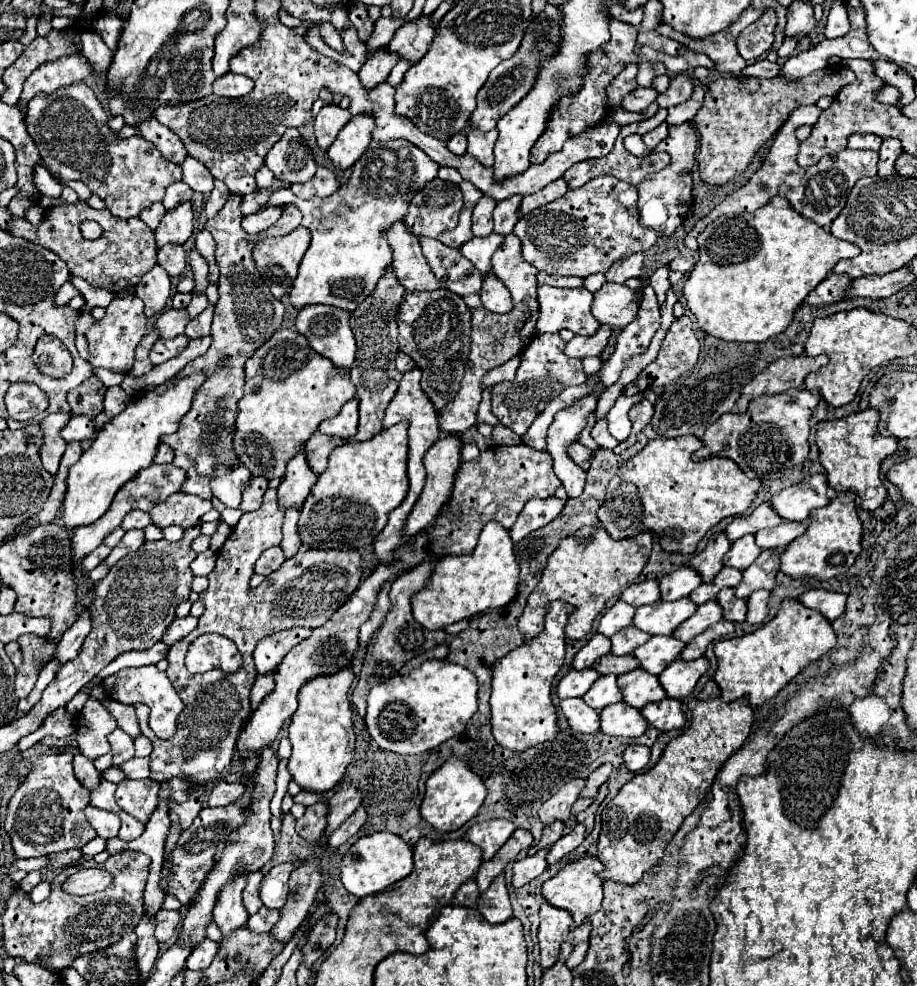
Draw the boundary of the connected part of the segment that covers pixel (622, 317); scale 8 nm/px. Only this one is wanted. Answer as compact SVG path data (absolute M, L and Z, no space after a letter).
M606 282L592 302L592 314L600 324L626 328L638 312L638 292L630 290L624 284Z

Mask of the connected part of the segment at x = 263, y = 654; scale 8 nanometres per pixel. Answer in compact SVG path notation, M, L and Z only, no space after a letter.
M294 626L290 630L280 630L280 632L264 638L264 640L260 640L256 650L254 650L256 670L260 674L272 672L280 664L280 658L284 658L298 642L302 642L310 634L312 634L310 628Z

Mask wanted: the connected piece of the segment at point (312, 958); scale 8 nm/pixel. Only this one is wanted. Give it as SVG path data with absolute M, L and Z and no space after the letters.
M328 912L328 918L320 918L308 934L308 944L304 946L304 964L312 966L336 940L338 914Z

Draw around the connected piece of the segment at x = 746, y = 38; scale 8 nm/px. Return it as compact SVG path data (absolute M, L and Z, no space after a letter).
M768 10L758 22L744 28L736 40L740 56L744 60L756 60L764 52L768 52L774 42L774 26L776 26L776 16L772 10Z

